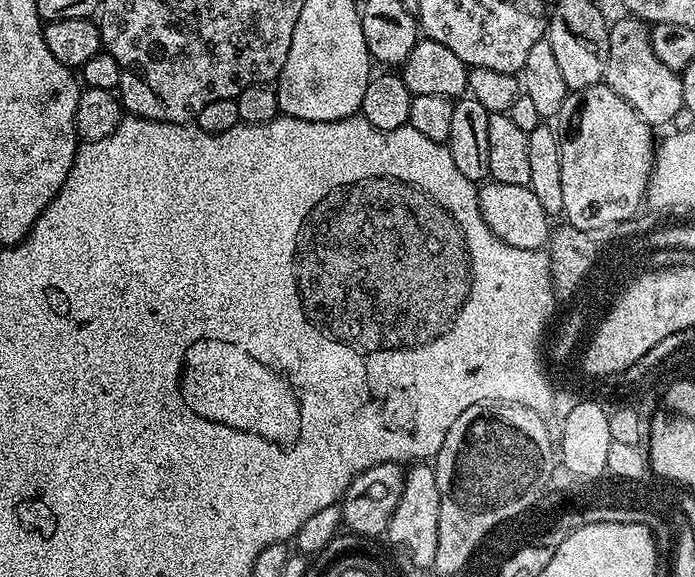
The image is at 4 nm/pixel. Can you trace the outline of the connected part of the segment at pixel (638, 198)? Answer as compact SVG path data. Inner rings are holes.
M601 82L580 91L569 91L558 117L562 154L563 219L578 230L594 230L633 219L645 203L645 192L652 178L657 141L652 141L653 125L645 122L612 88Z

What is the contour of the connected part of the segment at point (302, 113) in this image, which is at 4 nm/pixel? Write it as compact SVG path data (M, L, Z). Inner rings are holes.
M298 24L294 26L290 54L286 54L286 62L275 85L278 106L283 115L302 118L306 122L334 122L350 118L359 113L362 94L366 94L366 86L373 75L374 61L360 24Z

